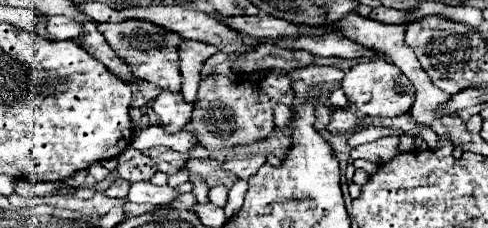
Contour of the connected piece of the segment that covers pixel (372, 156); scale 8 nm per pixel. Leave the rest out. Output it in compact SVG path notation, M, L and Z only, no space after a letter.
M390 135L390 137L382 137L374 143L368 145L358 145L352 149L352 159L364 159L376 165L388 163L394 155L400 155L400 139Z

